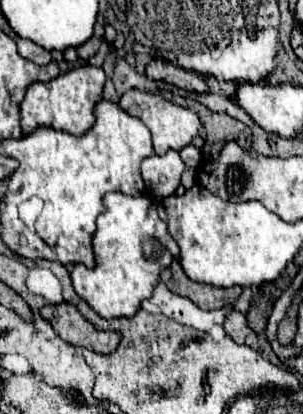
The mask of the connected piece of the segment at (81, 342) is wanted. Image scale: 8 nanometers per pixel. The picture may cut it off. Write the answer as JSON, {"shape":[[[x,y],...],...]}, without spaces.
{"shape":[[[72,304],[44,306],[40,314],[54,326],[58,336],[72,346],[82,346],[100,354],[110,354],[116,350],[122,334],[112,330],[94,328]]]}

